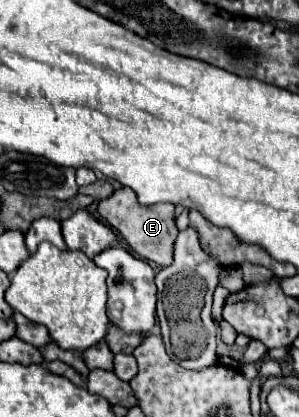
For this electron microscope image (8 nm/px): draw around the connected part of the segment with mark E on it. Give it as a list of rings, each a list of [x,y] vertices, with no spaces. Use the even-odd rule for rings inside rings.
[[[121,187],[109,199],[103,199],[99,203],[97,211],[115,231],[119,231],[125,237],[129,247],[139,257],[143,257],[147,261],[155,261],[161,267],[165,267],[173,261],[173,243],[177,237],[177,227],[175,227],[171,203],[157,203],[157,205],[143,207],[143,205],[139,205],[133,189]]]

